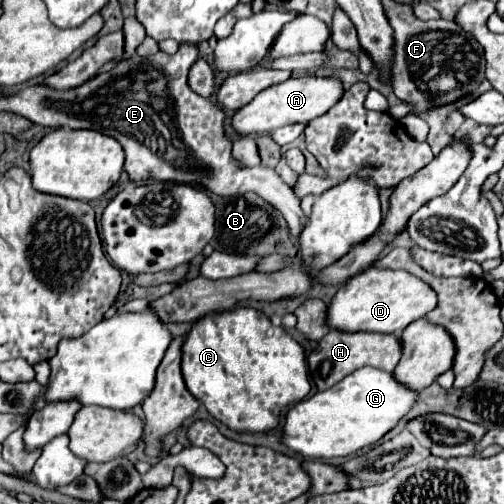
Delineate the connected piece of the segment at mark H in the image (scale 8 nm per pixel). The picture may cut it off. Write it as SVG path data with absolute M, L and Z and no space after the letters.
M329 330L325 338L321 338L319 346L309 356L309 370L315 380L317 390L327 390L335 386L339 380L355 372L363 366L373 366L381 370L393 372L395 366L401 360L401 336L399 334L379 334L379 332L341 332L341 330Z

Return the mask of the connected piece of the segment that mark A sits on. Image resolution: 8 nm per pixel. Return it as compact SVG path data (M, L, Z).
M291 76L289 80L271 86L269 90L263 90L261 94L257 94L257 98L253 102L249 102L247 106L243 106L235 116L233 116L233 128L239 134L265 134L265 132L273 132L281 126L287 124L307 124L313 118L325 114L333 104L337 104L343 96L343 84L339 78L335 76L327 76L327 78L319 78L319 76Z

